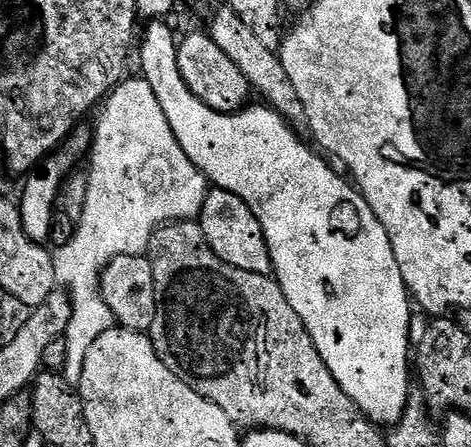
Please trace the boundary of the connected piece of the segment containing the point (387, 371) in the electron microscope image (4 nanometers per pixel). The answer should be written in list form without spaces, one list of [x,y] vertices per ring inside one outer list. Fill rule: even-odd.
[[[153,21],[146,26],[149,28],[146,29],[145,40],[141,43],[140,74],[147,81],[147,85],[151,85],[151,93],[155,93],[159,106],[163,108],[163,113],[167,117],[167,125],[171,125],[171,133],[175,133],[175,141],[179,141],[183,153],[187,153],[189,160],[200,169],[205,175],[206,180],[214,188],[227,193],[235,193],[235,197],[242,199],[247,205],[247,209],[251,209],[251,213],[255,213],[255,217],[265,234],[267,249],[271,253],[271,261],[273,262],[273,275],[283,289],[283,297],[287,297],[287,301],[291,301],[291,309],[295,309],[295,313],[299,313],[299,317],[303,321],[311,341],[315,341],[315,349],[319,349],[319,357],[323,357],[323,365],[327,365],[327,369],[331,369],[331,377],[335,377],[335,381],[339,381],[339,389],[343,389],[343,393],[347,393],[347,397],[351,397],[351,401],[355,401],[357,408],[363,412],[370,423],[378,425],[397,423],[403,417],[406,407],[409,406],[411,394],[411,388],[409,388],[409,375],[411,379],[409,303],[411,307],[411,296],[405,287],[403,273],[399,273],[399,261],[395,261],[395,249],[391,245],[387,229],[383,229],[379,217],[375,217],[371,205],[367,205],[367,201],[363,198],[361,192],[357,190],[356,186],[348,178],[345,178],[346,180],[340,179],[320,159],[322,156],[312,146],[309,148],[305,144],[306,140],[286,123],[285,118],[278,111],[274,111],[268,105],[260,105],[261,107],[249,105],[240,111],[234,111],[232,115],[225,115],[223,112],[211,109],[203,101],[196,99],[191,93],[191,89],[187,89],[187,85],[179,73],[179,61],[177,60],[178,40],[176,38],[173,39],[173,31],[165,23],[168,22]]]

